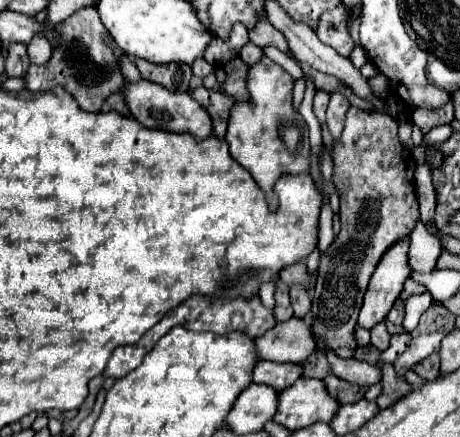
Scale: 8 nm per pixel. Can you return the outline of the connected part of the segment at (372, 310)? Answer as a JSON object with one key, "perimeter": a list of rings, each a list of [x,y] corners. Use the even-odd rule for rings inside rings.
{"perimeter":[[[410,237],[396,241],[380,259],[376,271],[372,273],[368,291],[364,295],[364,305],[358,317],[358,325],[372,329],[378,321],[382,321],[394,301],[400,297],[404,281],[410,277],[412,267],[408,259]]]}

